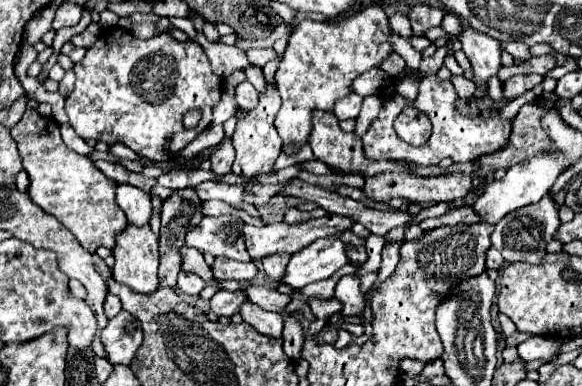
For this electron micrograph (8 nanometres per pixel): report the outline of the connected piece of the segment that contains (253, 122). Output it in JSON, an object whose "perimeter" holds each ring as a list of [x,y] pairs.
{"perimeter":[[[268,85],[268,91],[266,91],[266,95],[260,97],[258,107],[254,111],[250,111],[244,119],[238,121],[234,137],[232,137],[232,145],[236,149],[236,159],[234,159],[234,165],[232,165],[232,173],[234,175],[252,179],[252,177],[258,177],[262,173],[276,173],[274,161],[278,159],[278,155],[282,151],[280,149],[280,141],[282,139],[280,139],[280,135],[276,131],[276,125],[274,125],[278,109],[280,109],[278,89]]]}

